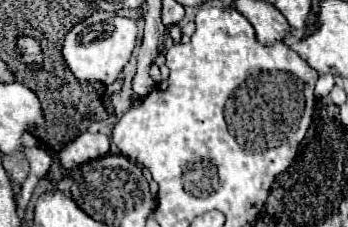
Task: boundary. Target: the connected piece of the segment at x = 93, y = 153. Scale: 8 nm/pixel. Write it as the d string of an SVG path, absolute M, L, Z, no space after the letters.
M84 132L74 142L70 142L58 156L60 156L60 164L66 170L72 170L72 168L76 168L80 164L102 158L108 152L110 152L110 140L108 140L106 134Z

